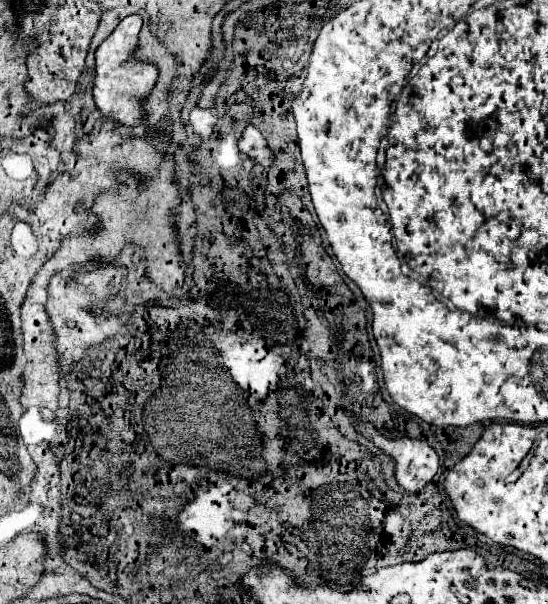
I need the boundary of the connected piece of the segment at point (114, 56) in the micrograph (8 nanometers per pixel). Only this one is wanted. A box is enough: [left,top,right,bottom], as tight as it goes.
[94,16,158,126]

